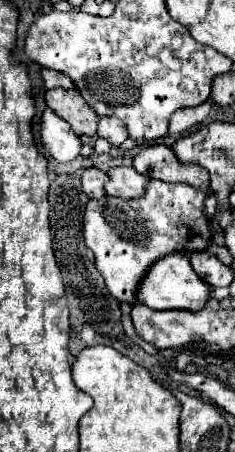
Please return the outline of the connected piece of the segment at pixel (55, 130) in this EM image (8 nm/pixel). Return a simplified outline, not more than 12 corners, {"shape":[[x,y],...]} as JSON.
{"shape":[[50,109],[42,141],[56,161],[80,155],[80,137]]}

